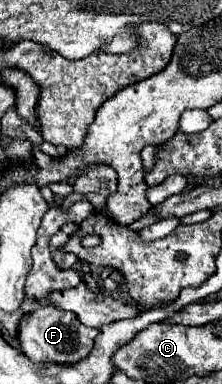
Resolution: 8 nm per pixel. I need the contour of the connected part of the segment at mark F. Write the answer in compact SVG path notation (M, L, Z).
M39 307L35 313L27 315L19 323L19 345L21 351L33 363L77 363L89 355L93 349L93 339L99 335L99 329L85 327L77 315L69 315L69 311L61 311L57 307Z

